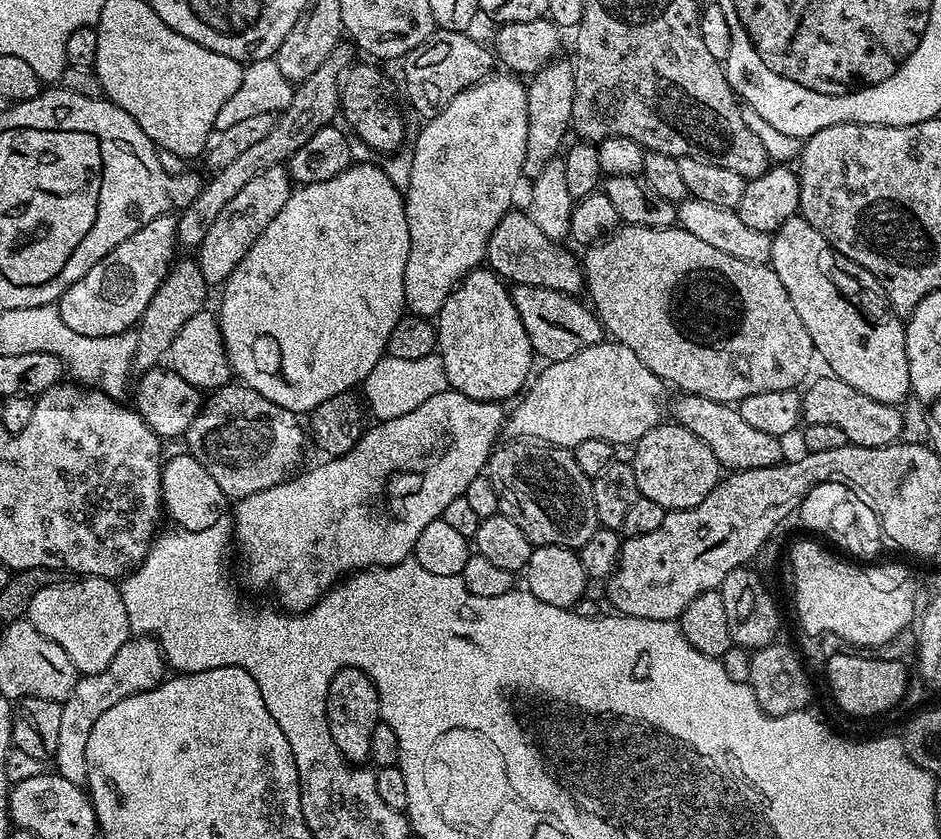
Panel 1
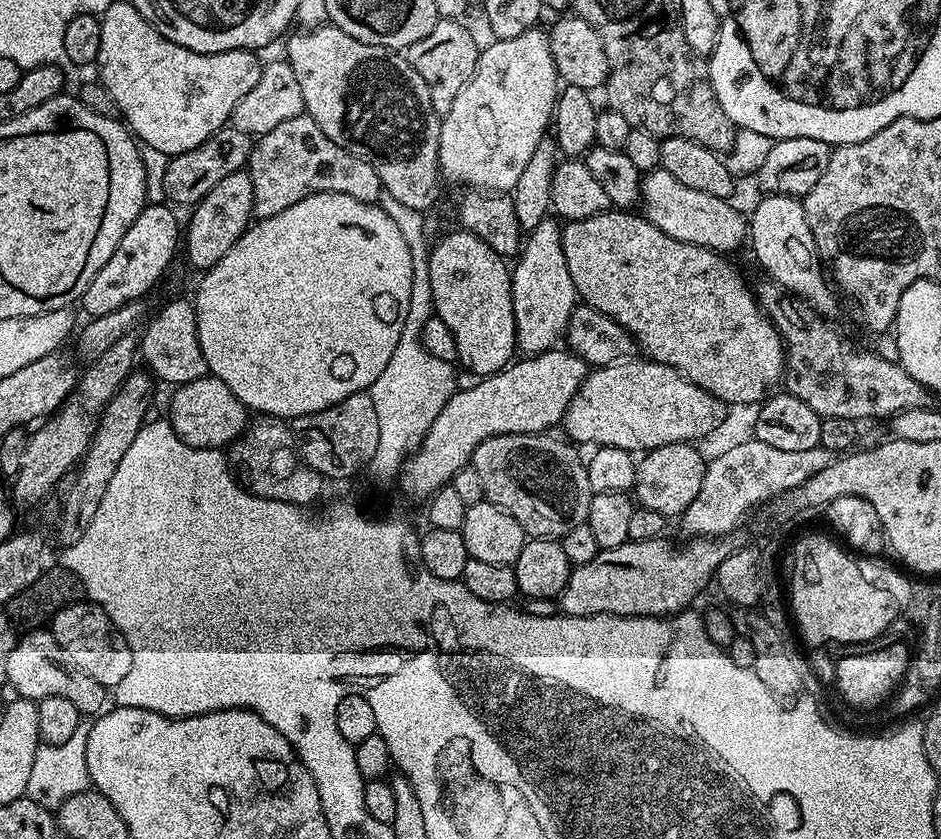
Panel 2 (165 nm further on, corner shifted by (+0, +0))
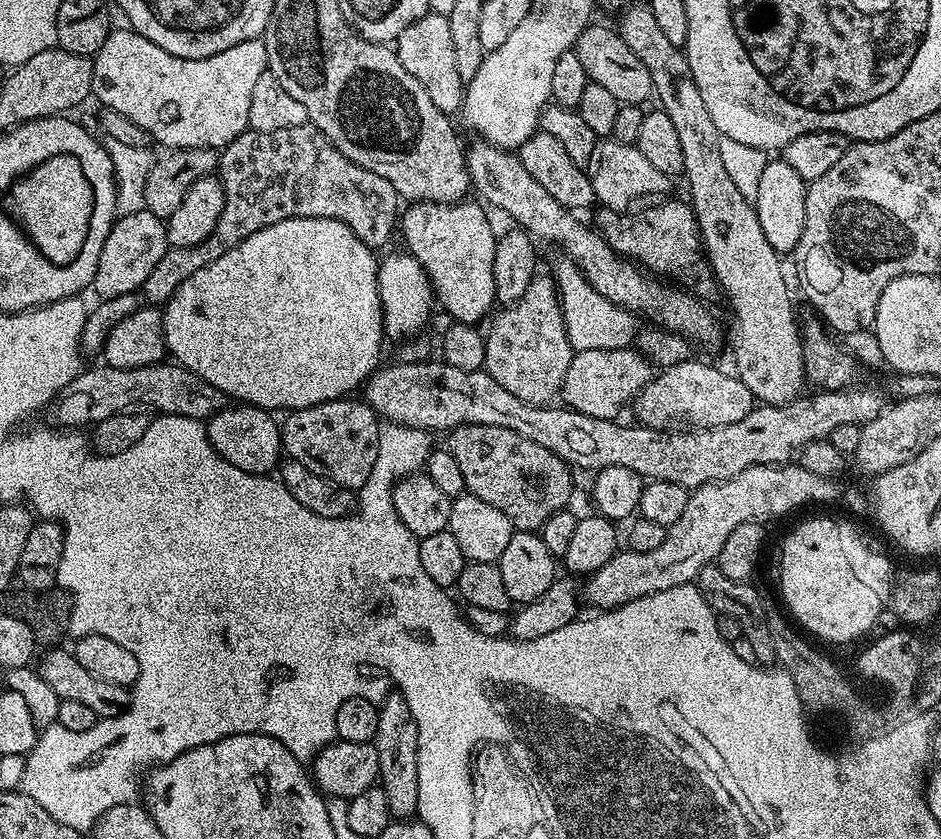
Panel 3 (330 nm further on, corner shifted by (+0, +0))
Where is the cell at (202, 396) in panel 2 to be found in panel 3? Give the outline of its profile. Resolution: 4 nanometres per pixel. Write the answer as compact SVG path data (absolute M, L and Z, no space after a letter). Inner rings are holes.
M253 404L225 406L207 420L208 440L216 453L226 462L238 466L238 470L246 470L255 476L267 476L282 460L280 424L272 416L275 415L269 409L256 408Z

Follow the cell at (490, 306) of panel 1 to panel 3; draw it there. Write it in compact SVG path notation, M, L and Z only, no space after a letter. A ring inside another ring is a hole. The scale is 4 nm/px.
M413 203L403 209L398 232L404 235L403 247L408 255L426 270L435 303L439 307L441 304L455 323L479 325L480 319L487 317L496 304L494 250L498 232L492 229L489 213L479 203L468 203Z

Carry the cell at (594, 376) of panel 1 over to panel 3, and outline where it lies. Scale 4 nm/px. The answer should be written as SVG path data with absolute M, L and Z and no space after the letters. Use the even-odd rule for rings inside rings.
M696 358L663 369L653 375L636 396L634 405L640 419L637 421L645 428L657 428L663 432L693 432L695 428L730 426L730 422L739 422L752 412L754 397L739 376L728 372L712 364L703 364Z

